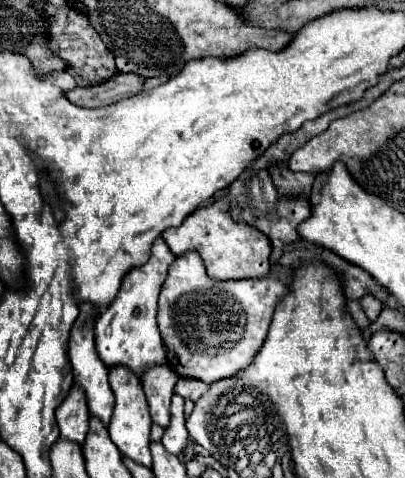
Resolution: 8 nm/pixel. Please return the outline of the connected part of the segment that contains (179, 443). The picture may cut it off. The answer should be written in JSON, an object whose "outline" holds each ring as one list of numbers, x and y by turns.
{"outline":[[173,395,171,401,171,425,165,429,165,435,161,439,163,447,173,453,181,455,189,441,189,433,185,429,185,419,183,419,183,409,185,409,185,399,181,395]]}

